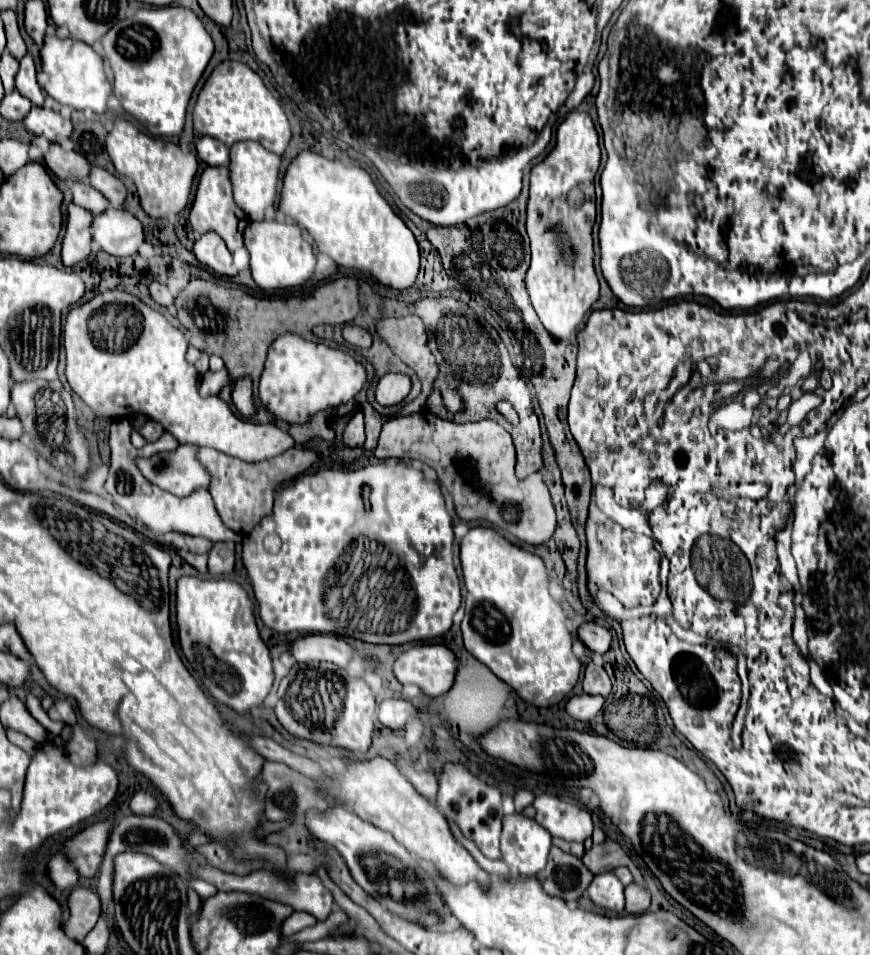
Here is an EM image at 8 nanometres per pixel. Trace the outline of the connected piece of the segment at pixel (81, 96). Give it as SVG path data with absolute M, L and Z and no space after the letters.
M46 36L44 46L40 48L40 56L42 56L42 68L48 74L48 84L44 86L48 96L76 110L90 108L96 114L106 112L106 104L112 94L112 84L106 78L104 60L92 50L92 46L74 38L62 40L56 36Z

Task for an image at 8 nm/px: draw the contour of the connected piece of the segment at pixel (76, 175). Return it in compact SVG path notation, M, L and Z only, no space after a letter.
M50 144L44 162L60 180L84 180L90 174L86 158L74 150L64 150L60 144Z

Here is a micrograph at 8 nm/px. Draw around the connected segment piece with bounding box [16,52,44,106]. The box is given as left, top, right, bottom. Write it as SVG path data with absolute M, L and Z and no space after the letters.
M28 52L22 60L20 60L20 70L16 74L16 88L20 94L24 94L32 104L42 106L44 102L44 92L36 82L36 66L34 66L34 58Z

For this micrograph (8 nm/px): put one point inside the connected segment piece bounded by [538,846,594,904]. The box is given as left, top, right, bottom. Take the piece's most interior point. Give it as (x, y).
(564, 876)

